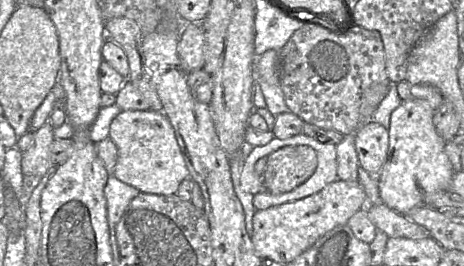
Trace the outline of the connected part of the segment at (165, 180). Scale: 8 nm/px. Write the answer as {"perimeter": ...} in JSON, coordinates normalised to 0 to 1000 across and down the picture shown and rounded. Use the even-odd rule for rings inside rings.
{"perimeter":[[[261,417],[239,462],[235,515],[254,560],[241,654],[304,726],[379,729],[388,688],[409,669],[375,485],[353,421]]]}

